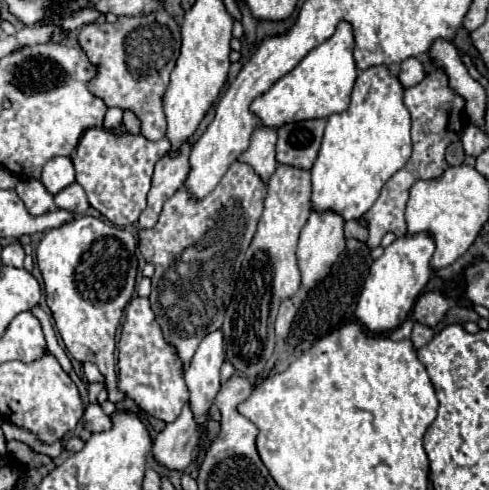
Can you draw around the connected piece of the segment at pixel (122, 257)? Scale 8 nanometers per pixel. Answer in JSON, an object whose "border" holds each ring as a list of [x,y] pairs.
{"border":[[[78,217],[78,219],[62,225],[60,229],[46,231],[44,237],[40,239],[38,249],[36,249],[36,257],[38,257],[38,267],[40,267],[42,279],[44,279],[46,303],[52,311],[58,333],[64,341],[68,353],[76,361],[96,363],[100,373],[104,375],[108,401],[112,401],[114,405],[122,403],[126,399],[126,395],[116,385],[116,375],[114,375],[116,341],[114,341],[114,335],[116,335],[116,327],[120,323],[120,317],[124,313],[124,307],[130,301],[130,297],[134,295],[136,267],[138,267],[136,265],[136,239],[132,237],[132,233],[128,233],[120,227],[114,227],[114,225],[106,225],[104,221],[100,221],[96,217]]]}

